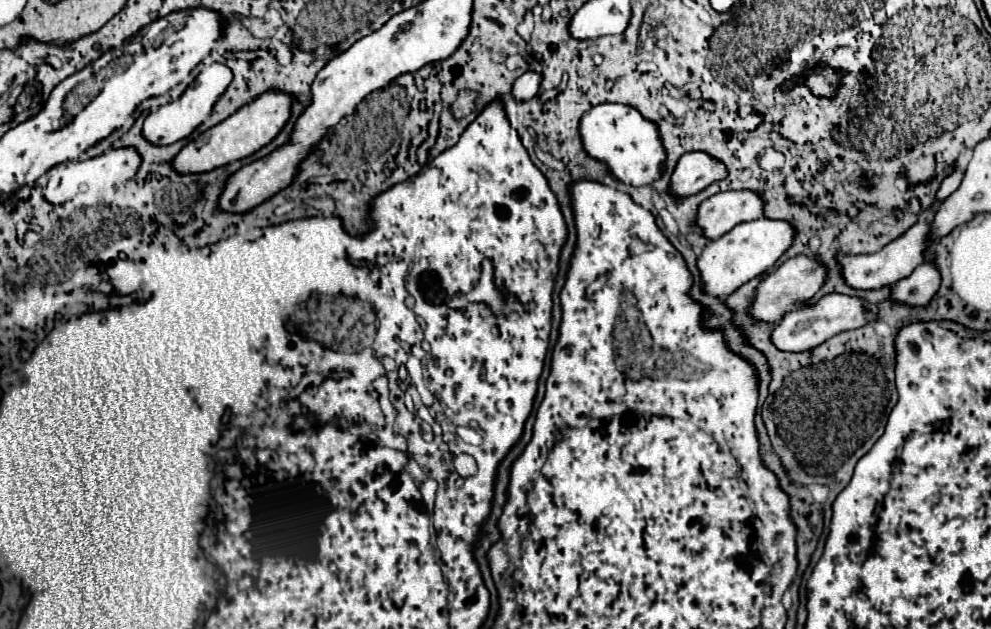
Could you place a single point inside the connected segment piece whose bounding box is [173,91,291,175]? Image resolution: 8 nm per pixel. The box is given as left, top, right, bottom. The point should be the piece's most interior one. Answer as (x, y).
(254, 125)

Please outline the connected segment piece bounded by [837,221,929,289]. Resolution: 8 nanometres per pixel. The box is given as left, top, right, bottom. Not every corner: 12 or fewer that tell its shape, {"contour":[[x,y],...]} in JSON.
{"contour":[[929,223],[873,255],[839,253],[853,289],[893,285],[923,261]]}

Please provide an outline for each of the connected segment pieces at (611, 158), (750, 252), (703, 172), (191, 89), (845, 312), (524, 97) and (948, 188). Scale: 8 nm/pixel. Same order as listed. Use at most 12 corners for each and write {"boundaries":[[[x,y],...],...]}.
{"boundaries":[[[621,103],[589,109],[583,149],[609,177],[639,187],[659,179],[657,127]],[[787,221],[739,223],[697,257],[703,291],[727,297],[791,247]],[[707,153],[677,161],[667,193],[689,197],[727,169]],[[223,63],[203,69],[181,99],[151,111],[143,137],[171,145],[211,113],[233,75]],[[839,293],[789,311],[771,333],[779,351],[809,351],[873,321]],[[525,71],[511,89],[517,101],[537,95],[541,73]],[[963,169],[955,171],[941,183],[937,199],[949,197],[963,179]]]}

